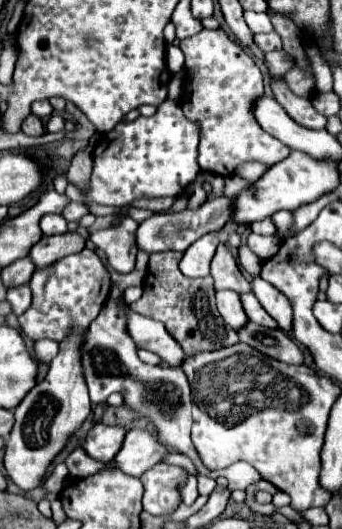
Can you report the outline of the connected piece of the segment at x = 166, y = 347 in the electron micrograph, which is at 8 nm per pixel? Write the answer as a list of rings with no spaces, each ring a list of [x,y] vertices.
[[[126,307],[126,315],[128,315],[128,333],[132,333],[132,339],[136,341],[138,347],[156,353],[170,367],[182,365],[186,355],[182,347],[170,337],[170,333],[166,333],[162,323],[142,317],[128,307]]]

